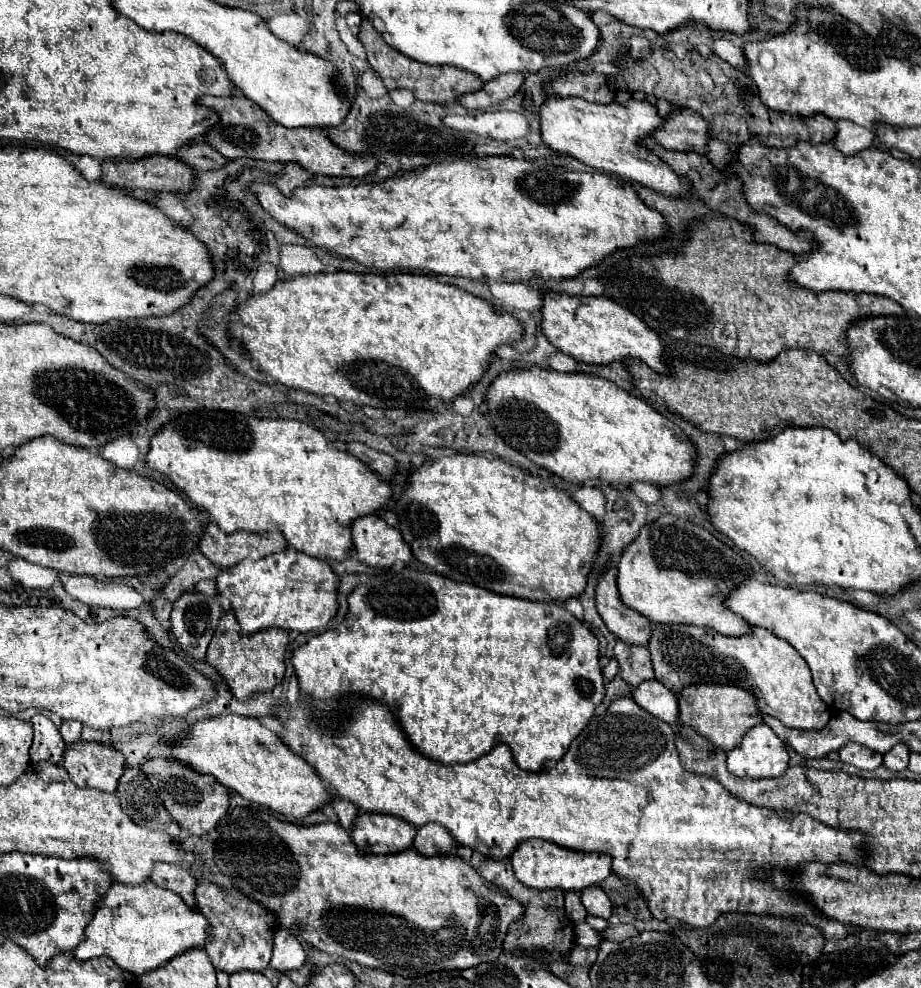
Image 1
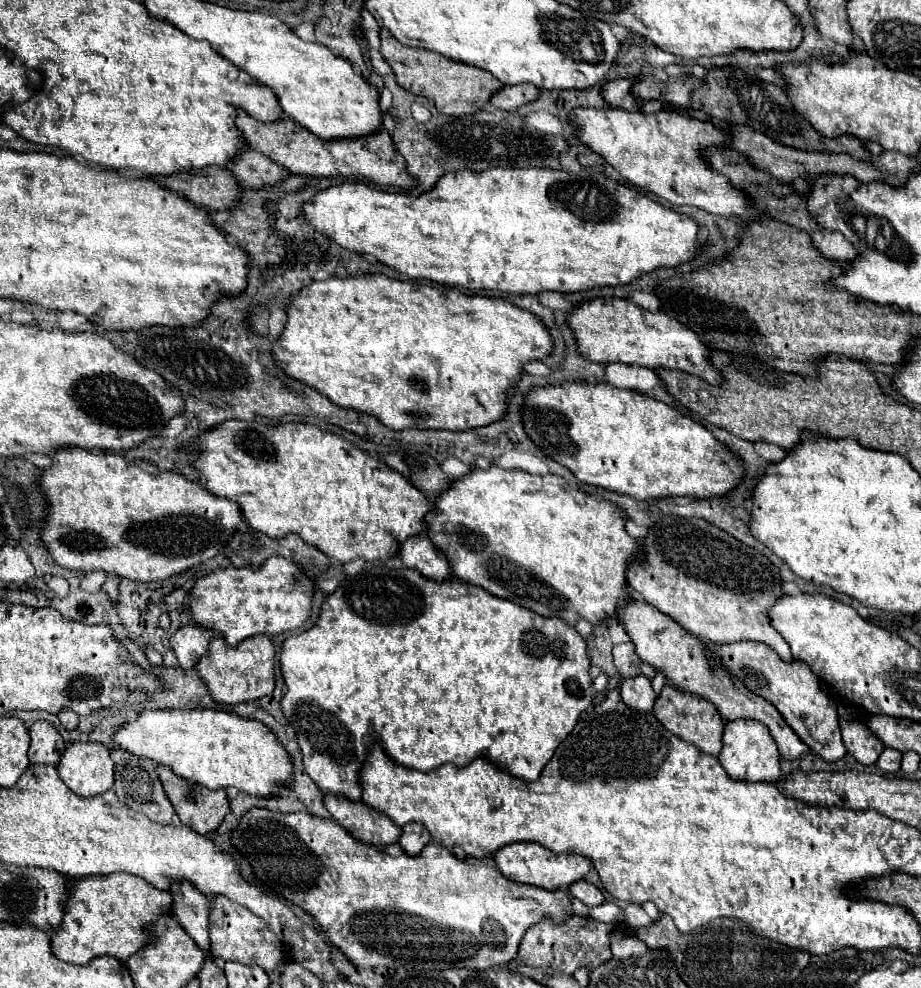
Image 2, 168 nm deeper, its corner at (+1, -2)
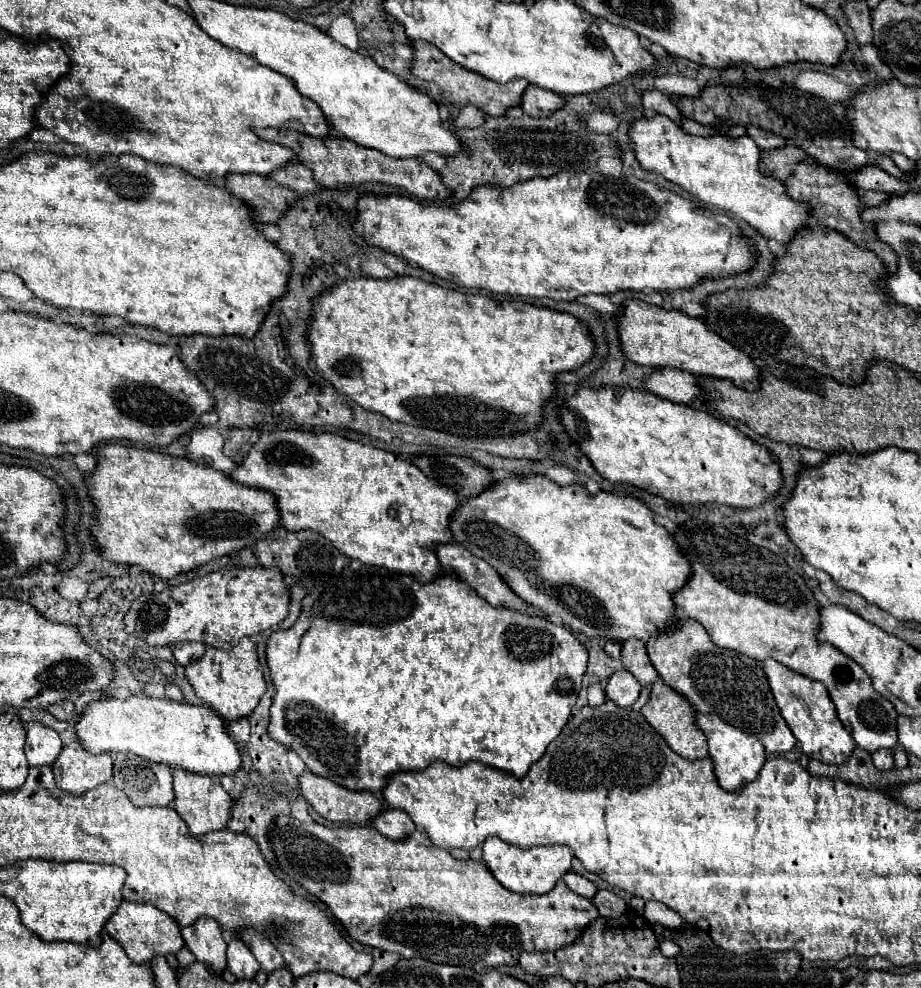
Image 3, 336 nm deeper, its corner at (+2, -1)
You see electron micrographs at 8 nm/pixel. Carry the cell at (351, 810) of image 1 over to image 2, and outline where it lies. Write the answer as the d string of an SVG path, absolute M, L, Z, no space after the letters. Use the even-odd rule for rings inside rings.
M373 566L363 570L357 576L345 578L339 588L329 594L321 604L319 620L311 630L305 630L297 636L289 636L281 646L281 674L287 686L287 692L281 700L281 710L287 722L293 726L301 754L305 772L313 778L313 782L331 794L341 794L349 800L361 800L361 784L359 784L359 770L363 766L365 754L373 744L381 744L385 754L395 760L399 766L407 766L413 770L433 770L447 762L455 764L457 768L467 766L475 758L485 758L501 770L507 770L511 776L519 780L537 780L549 758L553 756L555 748L565 740L565 736L577 724L577 718L583 710L587 710L593 702L591 692L591 678L589 678L589 656L587 656L587 642L585 638L573 628L567 626L563 620L543 618L535 612L521 608L511 600L497 598L483 588L465 584L461 580L447 580L435 582L421 576L417 570L405 568L395 570L391 566Z

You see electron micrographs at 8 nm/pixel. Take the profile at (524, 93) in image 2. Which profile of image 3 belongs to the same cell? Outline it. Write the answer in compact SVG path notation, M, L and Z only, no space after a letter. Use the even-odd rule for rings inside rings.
M528 85L526 91L522 93L522 99L520 99L520 109L526 113L526 115L532 115L532 117L540 117L540 115L550 115L550 111L556 111L564 105L564 99L552 91L544 91L540 87L532 87Z

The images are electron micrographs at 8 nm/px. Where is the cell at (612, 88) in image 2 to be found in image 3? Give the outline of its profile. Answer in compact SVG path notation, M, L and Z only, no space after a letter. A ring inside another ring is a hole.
M642 91L642 105L644 105L644 111L646 115L650 113L660 113L660 115L666 115L670 117L672 121L676 121L680 125L680 111L676 109L676 105L670 101L670 95L668 93L662 93L662 91Z

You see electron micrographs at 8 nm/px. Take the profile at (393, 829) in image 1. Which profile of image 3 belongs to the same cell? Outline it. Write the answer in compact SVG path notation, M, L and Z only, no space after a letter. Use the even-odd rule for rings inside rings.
M306 771L304 775L298 777L300 785L298 785L298 791L300 795L322 815L326 817L328 821L332 823L340 823L340 825L370 825L372 819L376 819L380 815L380 811L384 809L384 805L380 803L380 799L374 795L374 793L356 793L356 791L350 791L346 787L340 787L336 783L332 783L330 779L324 779L324 777L316 777L312 775L310 771Z

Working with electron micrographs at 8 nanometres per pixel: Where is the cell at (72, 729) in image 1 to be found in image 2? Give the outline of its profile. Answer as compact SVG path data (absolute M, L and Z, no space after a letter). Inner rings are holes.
M61 710L59 720L61 720L61 724L63 724L67 730L77 728L77 724L79 724L79 716L77 716L73 710Z

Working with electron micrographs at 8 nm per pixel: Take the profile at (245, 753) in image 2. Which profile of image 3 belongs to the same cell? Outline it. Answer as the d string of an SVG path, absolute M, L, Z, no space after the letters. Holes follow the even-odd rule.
M132 695L126 699L104 699L90 703L76 723L76 733L84 749L90 753L132 753L156 763L166 763L170 767L180 767L196 775L234 775L242 767L242 757L236 741L228 735L228 729L220 715L208 707L178 703L172 699L152 699L144 695Z

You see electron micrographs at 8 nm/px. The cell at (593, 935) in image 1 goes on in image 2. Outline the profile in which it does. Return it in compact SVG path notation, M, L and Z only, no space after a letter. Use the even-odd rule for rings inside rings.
M615 936L613 942L611 942L611 950L613 950L613 956L619 958L619 960L627 960L627 958L637 958L637 956L645 956L649 952L649 946L639 942L637 944L637 938L629 936L629 938L619 938Z

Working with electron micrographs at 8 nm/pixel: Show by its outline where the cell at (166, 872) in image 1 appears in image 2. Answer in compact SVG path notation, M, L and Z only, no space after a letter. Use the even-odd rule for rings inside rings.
M189 882L173 884L171 892L175 896L175 916L179 924L197 946L209 952L209 900Z

